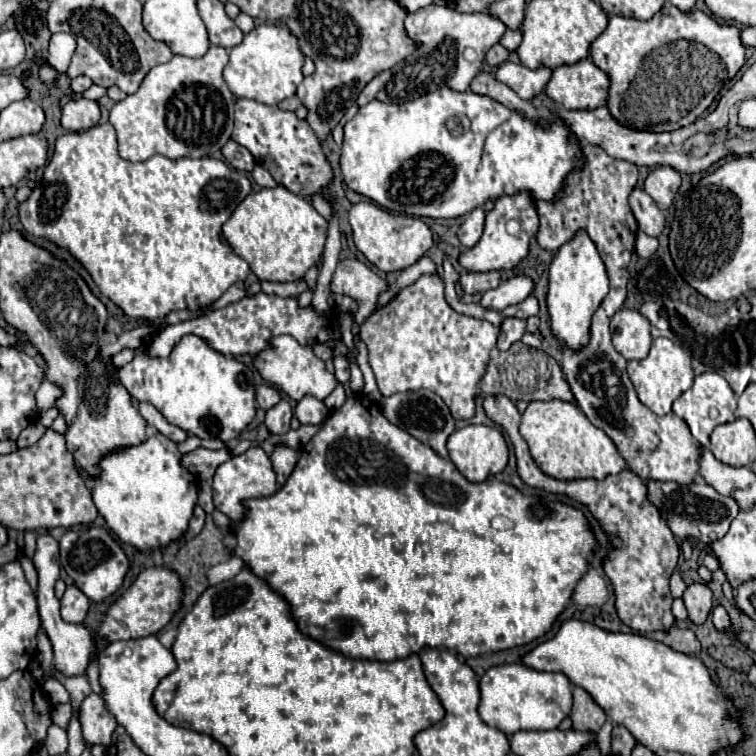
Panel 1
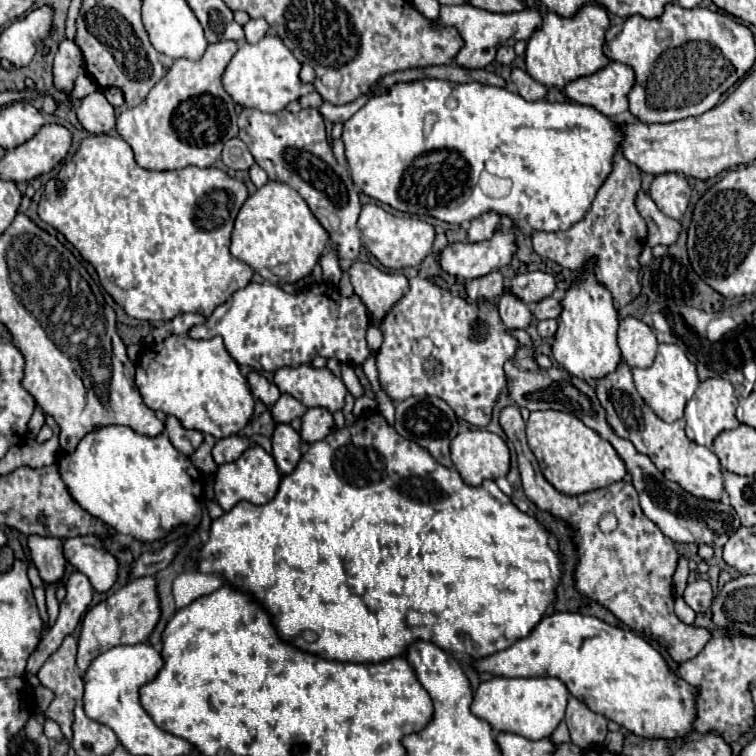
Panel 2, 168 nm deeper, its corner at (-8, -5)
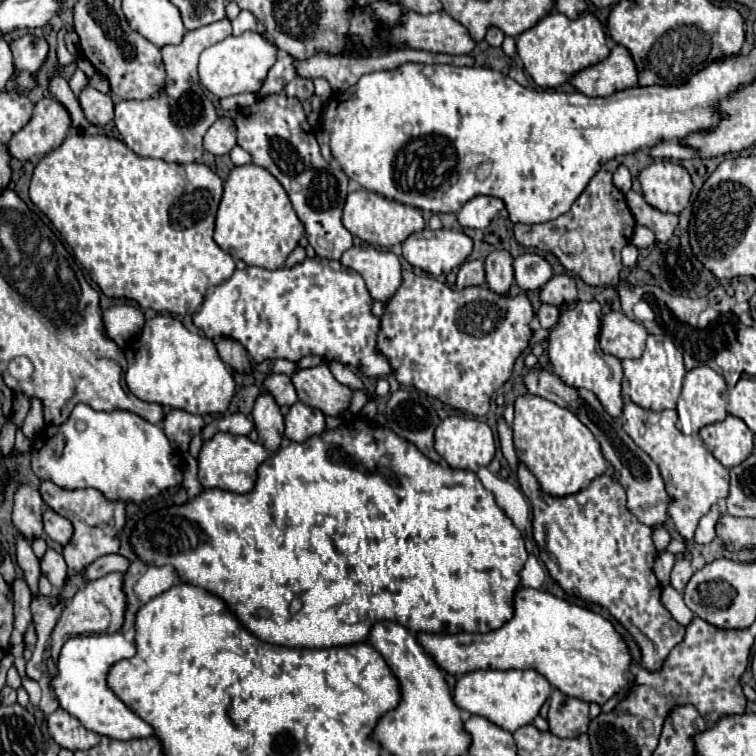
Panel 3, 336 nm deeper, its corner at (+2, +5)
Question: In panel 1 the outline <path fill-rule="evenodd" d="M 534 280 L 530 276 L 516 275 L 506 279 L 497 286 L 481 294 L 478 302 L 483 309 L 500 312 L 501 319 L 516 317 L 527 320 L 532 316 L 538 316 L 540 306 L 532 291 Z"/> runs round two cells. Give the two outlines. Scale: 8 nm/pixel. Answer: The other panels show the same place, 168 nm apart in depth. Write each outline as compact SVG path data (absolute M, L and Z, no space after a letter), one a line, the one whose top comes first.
M516 275L506 281L503 280L496 289L483 292L478 304L483 309L491 309L499 313L509 305L525 300L529 294L532 294L534 284L530 276Z
M529 294L527 298L521 303L515 303L515 305L509 305L500 312L501 319L508 319L510 317L516 317L519 319L527 320L532 316L538 316L540 306L534 295Z

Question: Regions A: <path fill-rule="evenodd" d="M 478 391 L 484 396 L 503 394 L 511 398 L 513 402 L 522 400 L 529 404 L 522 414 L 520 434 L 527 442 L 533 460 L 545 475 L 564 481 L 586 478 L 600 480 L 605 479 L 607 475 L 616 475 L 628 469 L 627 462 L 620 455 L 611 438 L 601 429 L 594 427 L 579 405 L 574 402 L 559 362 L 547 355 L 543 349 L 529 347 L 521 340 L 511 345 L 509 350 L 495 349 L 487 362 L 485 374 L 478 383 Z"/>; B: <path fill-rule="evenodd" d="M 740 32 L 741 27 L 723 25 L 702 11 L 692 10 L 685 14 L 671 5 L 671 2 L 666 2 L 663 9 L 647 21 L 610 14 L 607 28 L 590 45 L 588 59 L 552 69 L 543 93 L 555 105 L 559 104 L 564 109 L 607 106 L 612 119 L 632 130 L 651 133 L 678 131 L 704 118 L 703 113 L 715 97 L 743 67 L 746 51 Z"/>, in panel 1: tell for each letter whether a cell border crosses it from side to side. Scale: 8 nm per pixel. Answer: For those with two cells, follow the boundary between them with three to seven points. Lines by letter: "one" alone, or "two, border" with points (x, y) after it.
A: two, border (573, 402), (561, 398), (551, 398), (547, 400), (531, 400), (528, 403)
B: two, border (589, 57), (608, 78), (609, 85), (606, 93), (606, 105)

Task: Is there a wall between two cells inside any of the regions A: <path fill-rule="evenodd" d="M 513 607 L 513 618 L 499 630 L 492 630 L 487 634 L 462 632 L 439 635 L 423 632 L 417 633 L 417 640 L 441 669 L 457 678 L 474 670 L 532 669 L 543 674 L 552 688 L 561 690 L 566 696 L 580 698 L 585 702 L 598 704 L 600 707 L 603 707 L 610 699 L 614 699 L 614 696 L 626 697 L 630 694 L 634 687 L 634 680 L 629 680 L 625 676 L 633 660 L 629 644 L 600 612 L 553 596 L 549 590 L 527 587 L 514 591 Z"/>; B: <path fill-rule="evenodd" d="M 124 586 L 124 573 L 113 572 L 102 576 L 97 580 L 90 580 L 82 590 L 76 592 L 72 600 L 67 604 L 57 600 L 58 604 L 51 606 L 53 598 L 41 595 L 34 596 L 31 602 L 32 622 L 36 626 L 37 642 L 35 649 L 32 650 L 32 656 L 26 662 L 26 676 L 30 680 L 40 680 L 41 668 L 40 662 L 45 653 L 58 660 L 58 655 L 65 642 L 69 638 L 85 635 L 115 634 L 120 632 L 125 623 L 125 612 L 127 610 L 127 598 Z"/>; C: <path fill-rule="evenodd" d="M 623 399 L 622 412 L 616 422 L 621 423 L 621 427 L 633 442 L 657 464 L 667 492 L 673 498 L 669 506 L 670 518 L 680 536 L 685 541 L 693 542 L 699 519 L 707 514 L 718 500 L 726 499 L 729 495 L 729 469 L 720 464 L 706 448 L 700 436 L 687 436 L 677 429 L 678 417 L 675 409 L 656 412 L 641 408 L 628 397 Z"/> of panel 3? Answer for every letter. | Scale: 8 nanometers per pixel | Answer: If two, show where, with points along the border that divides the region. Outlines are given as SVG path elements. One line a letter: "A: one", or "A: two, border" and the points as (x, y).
A: one
B: two, border (64, 605), (49, 634), (47, 652)
C: one

